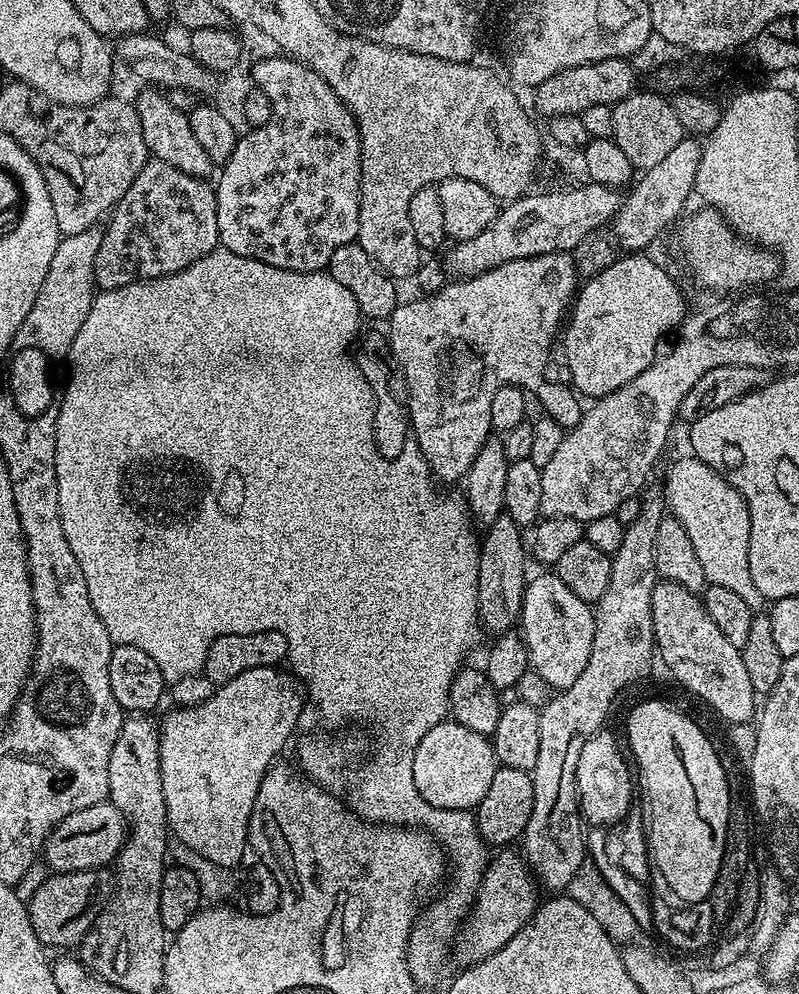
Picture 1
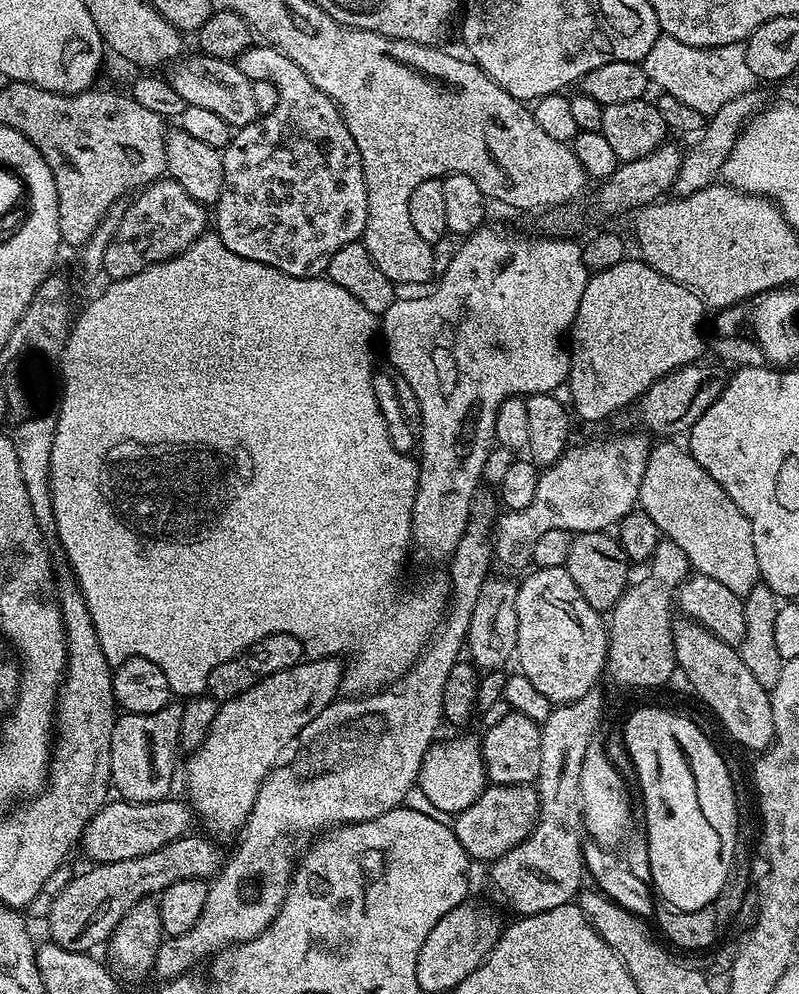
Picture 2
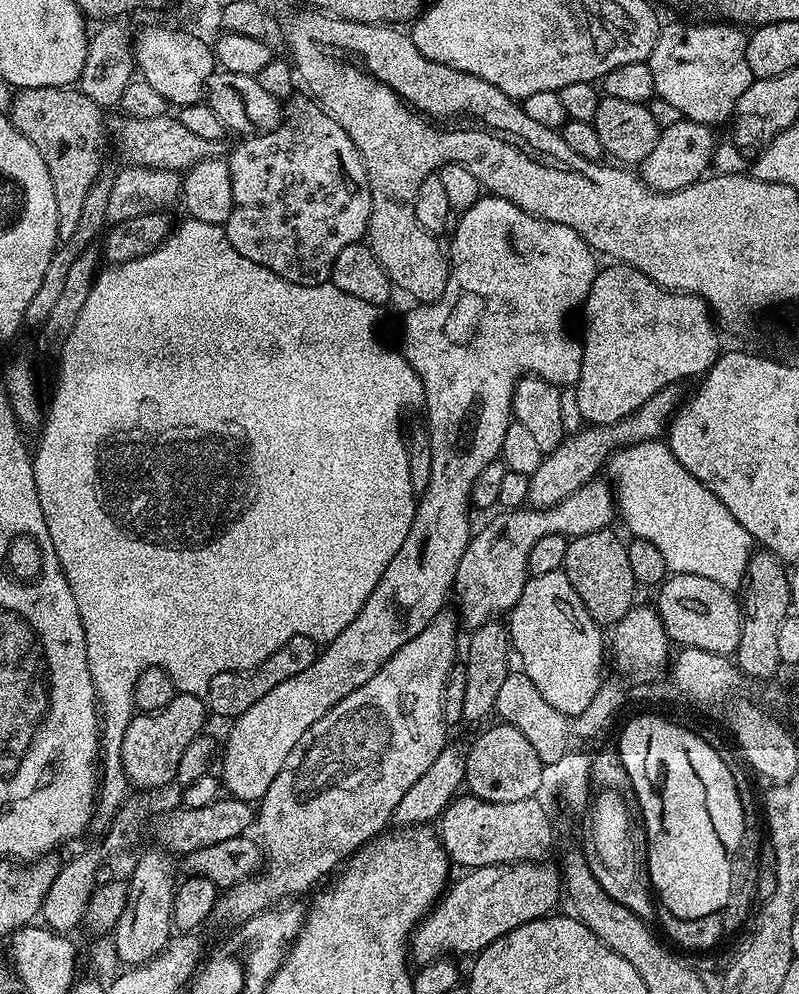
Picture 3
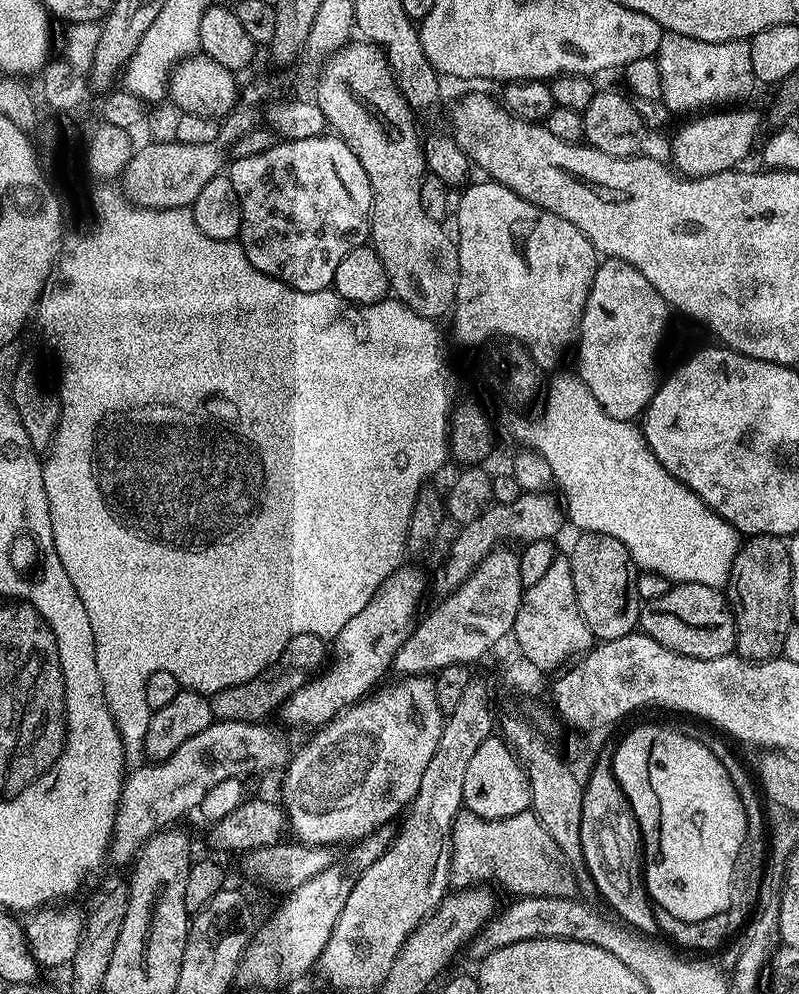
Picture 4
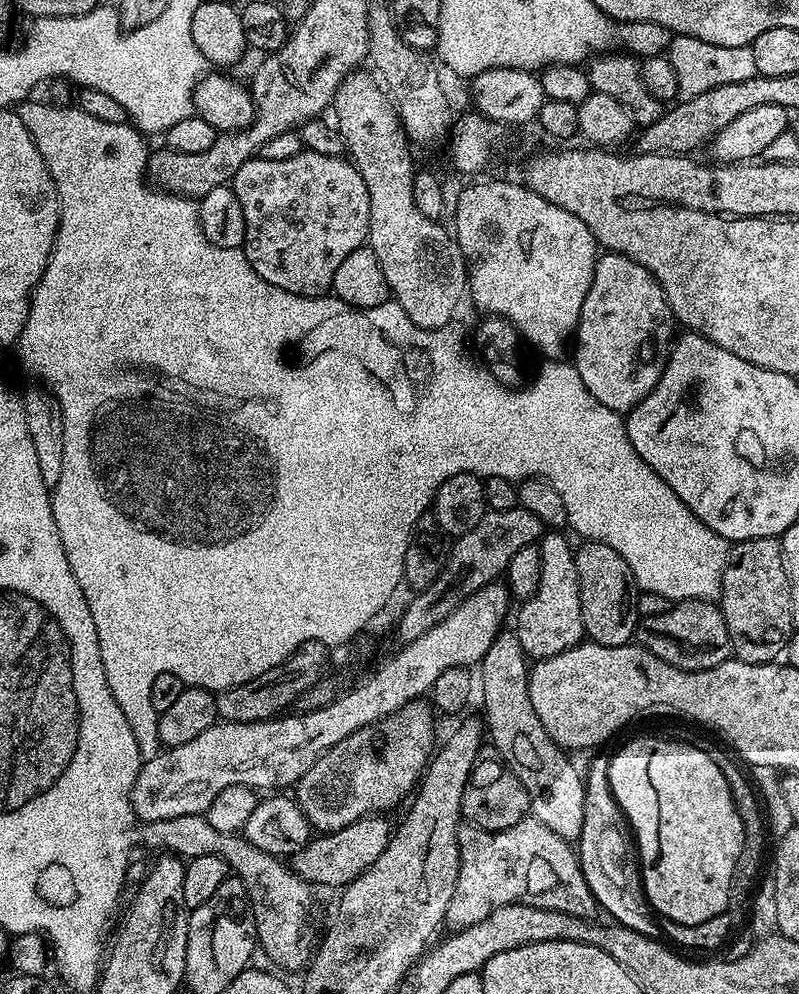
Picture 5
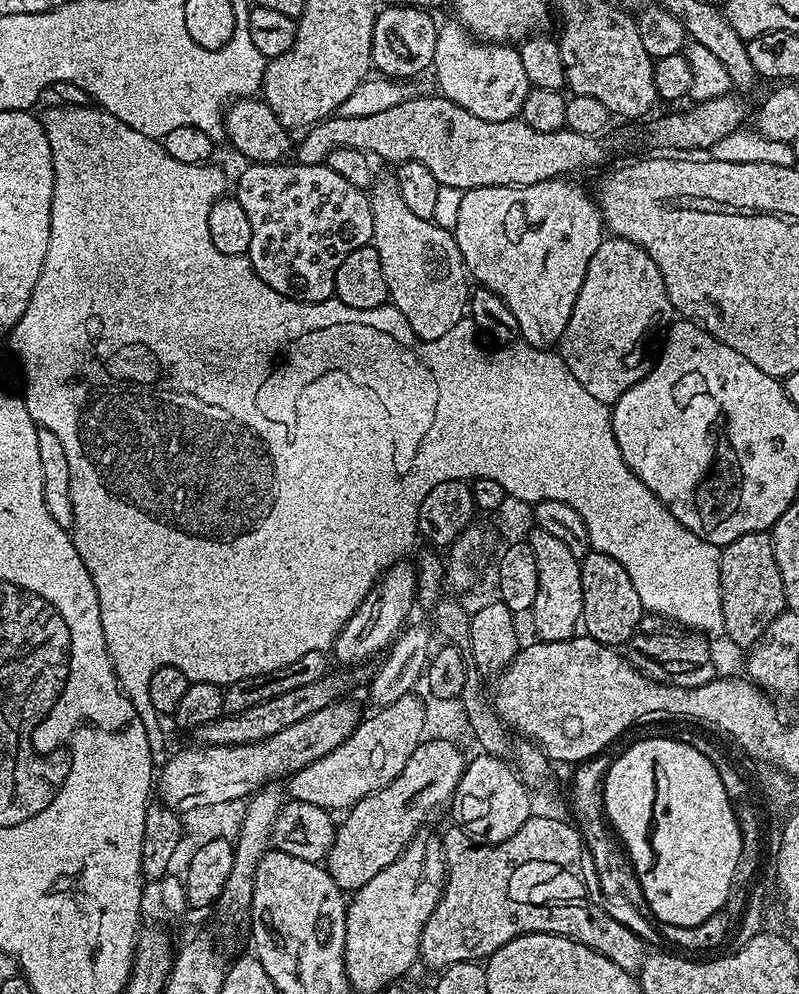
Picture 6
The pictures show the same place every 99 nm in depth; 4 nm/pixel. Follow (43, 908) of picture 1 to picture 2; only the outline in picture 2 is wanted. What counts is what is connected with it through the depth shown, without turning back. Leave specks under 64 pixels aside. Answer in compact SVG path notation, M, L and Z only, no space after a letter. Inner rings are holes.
M189 834L174 842L140 856L136 860L123 860L89 867L89 872L76 876L56 897L48 908L48 932L51 943L66 950L91 953L111 937L125 914L137 901L159 894L166 886L182 882L182 878L208 880L220 871L226 856L215 848L207 835Z

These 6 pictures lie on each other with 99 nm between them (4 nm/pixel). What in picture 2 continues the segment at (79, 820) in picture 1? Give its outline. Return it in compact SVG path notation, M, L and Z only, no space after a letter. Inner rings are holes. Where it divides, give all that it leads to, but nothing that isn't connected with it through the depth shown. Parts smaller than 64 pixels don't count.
M123 798L113 799L96 811L92 821L80 835L79 847L84 847L84 852L92 859L93 865L109 864L136 860L174 842L180 836L189 835L191 828L188 827L194 824L194 813L183 799L172 799L165 798L153 804L133 804Z

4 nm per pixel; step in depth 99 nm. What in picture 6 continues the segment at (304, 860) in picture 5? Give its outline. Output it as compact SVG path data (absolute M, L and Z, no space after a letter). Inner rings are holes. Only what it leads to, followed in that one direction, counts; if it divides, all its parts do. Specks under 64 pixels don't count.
M423 739L420 745L410 754L410 762L406 762L406 770L394 778L386 789L388 804L376 804L376 796L368 796L362 802L347 811L347 816L343 822L337 825L335 840L332 843L331 850L328 852L326 867L334 882L341 891L355 892L374 878L386 866L390 866L400 855L408 848L408 844L421 831L420 828L427 820L432 820L446 806L453 803L453 797L456 794L456 787L462 778L466 767L466 756L460 753L461 745L456 742L444 740Z

